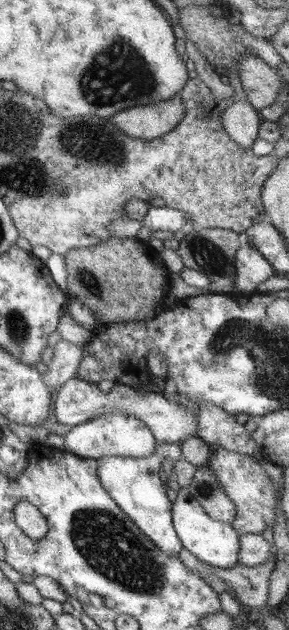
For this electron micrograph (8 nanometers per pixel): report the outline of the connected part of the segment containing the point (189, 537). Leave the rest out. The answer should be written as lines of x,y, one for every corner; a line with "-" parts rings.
188,488
177,492
171,509
172,522
182,547
190,551
199,561
221,569
229,569
239,564
240,536
233,524
209,517
205,508
189,493

